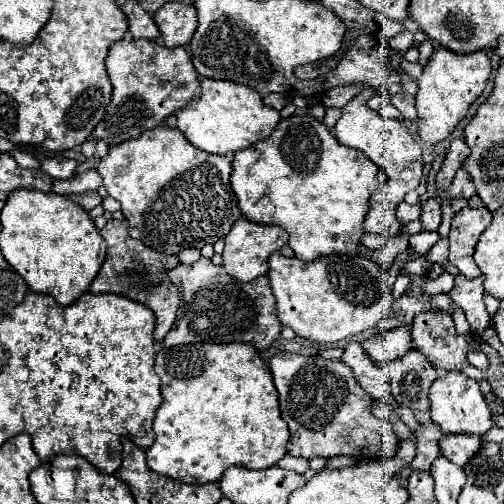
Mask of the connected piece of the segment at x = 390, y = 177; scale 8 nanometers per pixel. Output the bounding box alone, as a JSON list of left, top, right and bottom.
[335,87,423,238]

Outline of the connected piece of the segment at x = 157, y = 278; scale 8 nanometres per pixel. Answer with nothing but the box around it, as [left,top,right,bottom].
[89,220,179,342]

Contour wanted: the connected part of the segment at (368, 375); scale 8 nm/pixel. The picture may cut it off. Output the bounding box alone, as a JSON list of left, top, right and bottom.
[341,344,412,440]

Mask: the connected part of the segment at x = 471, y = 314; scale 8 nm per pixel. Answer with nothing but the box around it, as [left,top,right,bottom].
[449,274,491,336]

